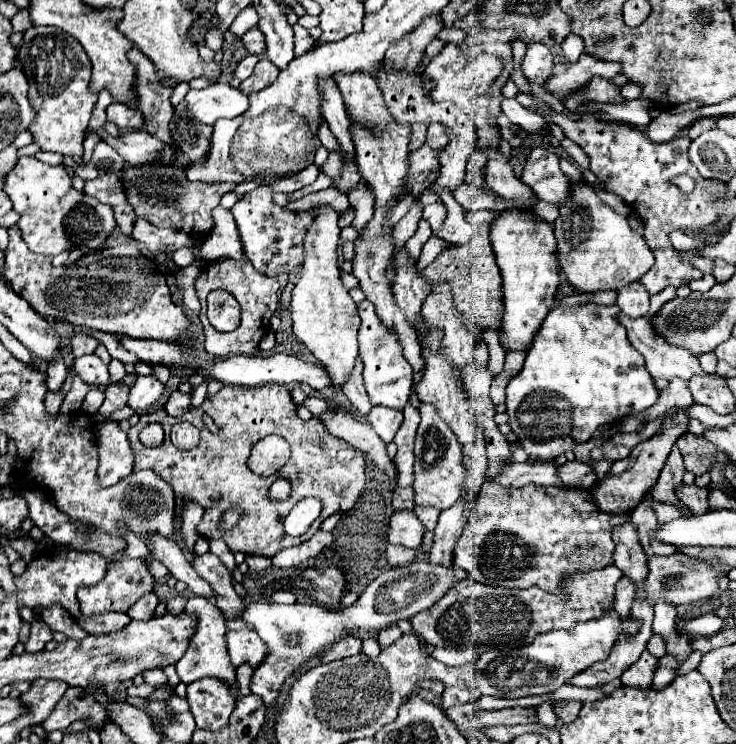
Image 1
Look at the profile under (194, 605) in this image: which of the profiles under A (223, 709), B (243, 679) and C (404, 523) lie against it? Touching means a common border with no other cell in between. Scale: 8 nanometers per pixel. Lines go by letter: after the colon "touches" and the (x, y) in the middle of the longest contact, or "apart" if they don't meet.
A: touches (217, 680)
B: touches (236, 682)
C: apart

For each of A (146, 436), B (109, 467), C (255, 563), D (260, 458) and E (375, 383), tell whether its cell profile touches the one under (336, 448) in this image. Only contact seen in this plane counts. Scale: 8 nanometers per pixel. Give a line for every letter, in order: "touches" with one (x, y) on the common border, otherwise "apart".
A: touches (142, 442)
B: touches (132, 451)
C: touches (258, 555)
D: touches (281, 467)
E: apart

